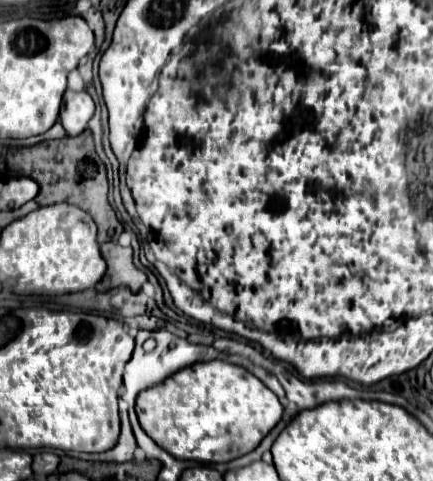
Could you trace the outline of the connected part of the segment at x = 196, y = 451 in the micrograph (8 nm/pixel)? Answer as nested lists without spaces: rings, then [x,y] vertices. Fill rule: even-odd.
[[[225,361],[195,363],[137,395],[137,417],[167,453],[201,463],[229,463],[253,451],[279,423],[283,407],[253,373]]]

